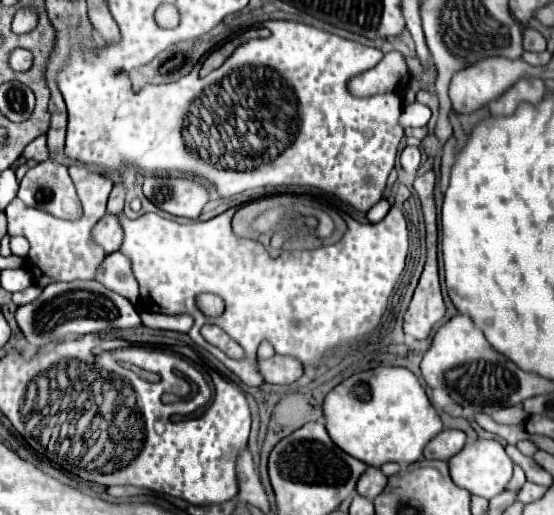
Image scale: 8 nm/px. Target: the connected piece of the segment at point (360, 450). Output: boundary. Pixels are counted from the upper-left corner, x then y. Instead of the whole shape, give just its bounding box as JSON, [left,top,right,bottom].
[324,367,444,467]

